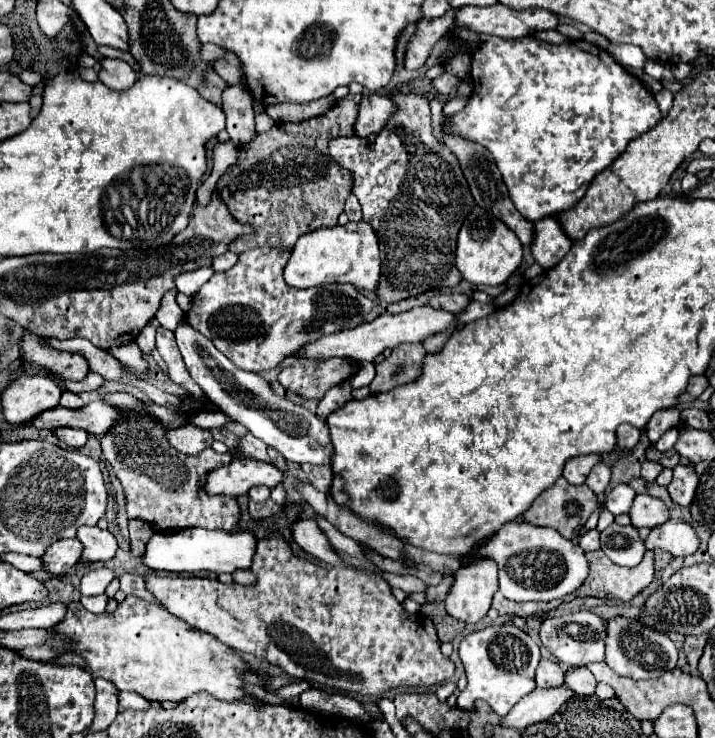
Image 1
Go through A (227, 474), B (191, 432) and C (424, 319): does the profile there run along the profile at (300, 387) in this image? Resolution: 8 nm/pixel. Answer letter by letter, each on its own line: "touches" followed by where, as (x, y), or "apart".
A: apart
B: apart
C: touches (329, 357)

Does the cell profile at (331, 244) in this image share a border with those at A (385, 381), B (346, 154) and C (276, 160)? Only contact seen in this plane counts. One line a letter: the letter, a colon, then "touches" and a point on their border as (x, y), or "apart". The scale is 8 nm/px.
A: apart
B: touches (379, 250)
C: touches (313, 230)

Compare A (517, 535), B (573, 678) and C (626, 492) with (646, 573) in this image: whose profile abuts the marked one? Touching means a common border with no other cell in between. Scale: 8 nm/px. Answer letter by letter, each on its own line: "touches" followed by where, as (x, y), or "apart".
A: touches (588, 573)
B: apart
C: apart

